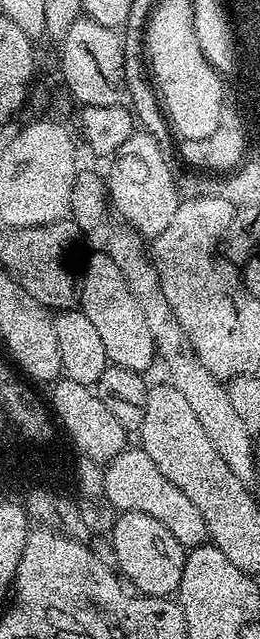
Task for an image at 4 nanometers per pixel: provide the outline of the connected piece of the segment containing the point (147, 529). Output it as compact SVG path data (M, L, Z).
M119 513L109 530L109 542L116 553L116 566L124 578L136 585L140 594L148 597L170 598L178 594L187 553L172 533L153 515Z

